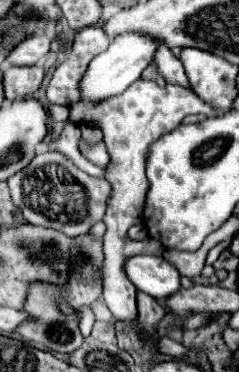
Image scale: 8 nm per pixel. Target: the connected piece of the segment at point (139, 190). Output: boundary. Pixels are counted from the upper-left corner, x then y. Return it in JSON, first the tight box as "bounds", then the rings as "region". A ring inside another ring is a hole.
{"bounds":[69,79,219,321],"region":[[[139,79],[133,83],[133,87],[129,87],[127,91],[123,91],[121,95],[115,97],[107,97],[99,103],[75,103],[69,107],[69,121],[71,123],[83,123],[83,121],[93,121],[99,125],[99,129],[103,131],[103,141],[109,149],[111,155],[111,163],[107,165],[107,173],[105,179],[111,184],[112,191],[107,199],[107,210],[103,223],[107,225],[105,231],[105,267],[103,267],[103,299],[107,301],[111,313],[115,315],[117,321],[135,321],[137,319],[137,289],[129,283],[127,275],[125,275],[125,259],[129,255],[143,255],[143,253],[151,253],[151,255],[161,255],[163,247],[156,239],[151,237],[141,241],[129,239],[127,231],[131,225],[141,221],[141,211],[145,205],[145,191],[149,189],[149,181],[145,177],[145,157],[147,157],[147,149],[153,141],[157,141],[157,137],[177,129],[177,125],[181,125],[181,121],[187,115],[193,113],[201,113],[201,111],[209,111],[209,117],[217,117],[219,113],[207,105],[205,101],[201,101],[193,91],[177,87],[177,85],[165,85],[159,87],[152,80]]]}

